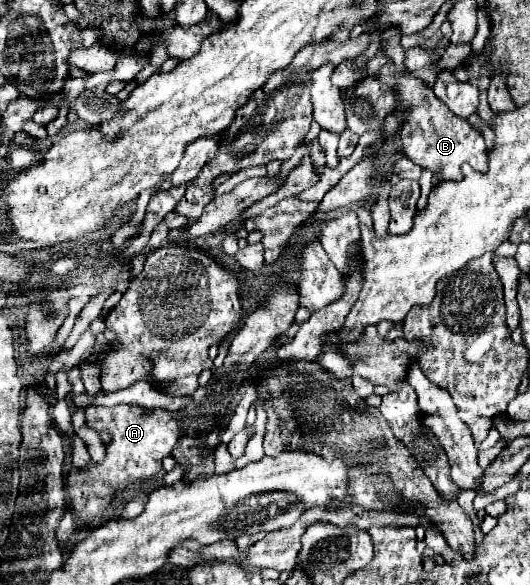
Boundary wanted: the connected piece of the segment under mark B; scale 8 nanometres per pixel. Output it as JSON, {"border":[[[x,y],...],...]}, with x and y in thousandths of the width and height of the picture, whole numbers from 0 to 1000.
{"border":[[[730,48],[723,51],[723,89],[738,103],[753,123],[745,133],[745,154],[753,168],[753,185],[760,191],[760,212],[757,212],[757,243],[760,260],[794,287],[809,287],[817,297],[828,297],[832,308],[866,308],[870,280],[885,277],[896,291],[915,294],[919,291],[919,250],[911,239],[911,229],[896,222],[885,205],[855,195],[813,154],[806,140],[794,133],[783,133],[775,126],[764,126],[764,82],[757,79],[760,55],[753,48]]]}

